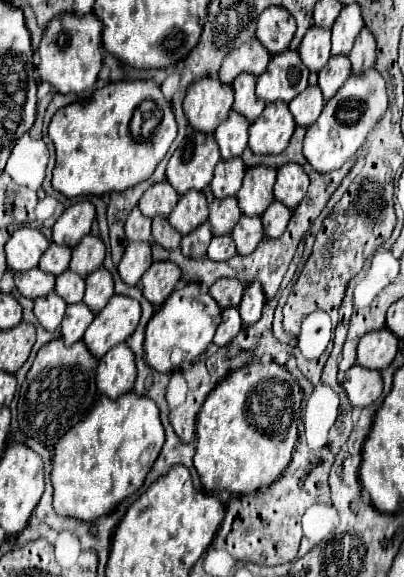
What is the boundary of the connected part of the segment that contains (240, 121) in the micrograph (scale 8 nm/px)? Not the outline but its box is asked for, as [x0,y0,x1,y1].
[214,112,248,158]

